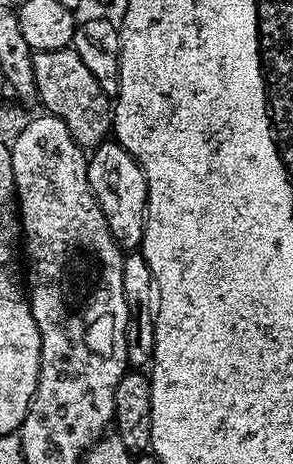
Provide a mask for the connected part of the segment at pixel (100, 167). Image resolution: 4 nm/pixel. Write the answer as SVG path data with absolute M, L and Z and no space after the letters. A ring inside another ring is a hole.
M110 139L88 158L87 179L117 246L123 251L140 250L145 230L145 208L149 202L147 183L140 163L116 140Z

